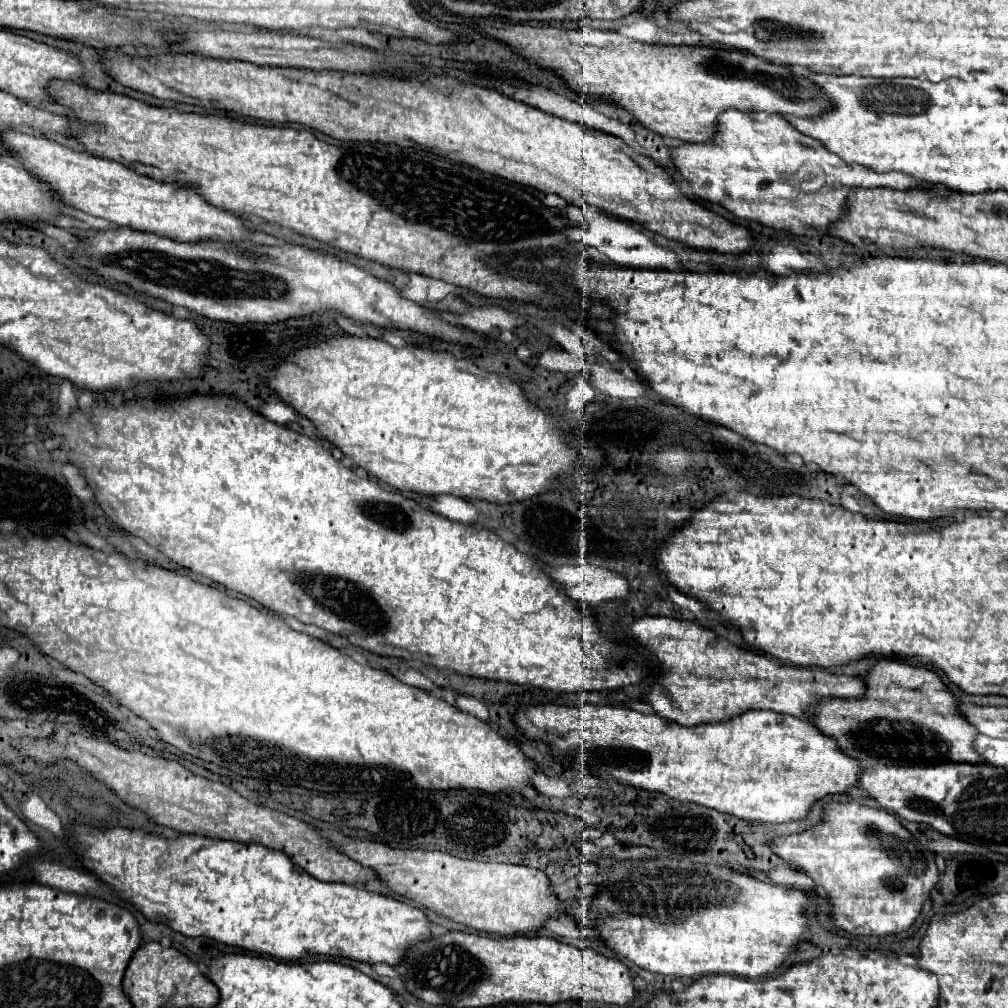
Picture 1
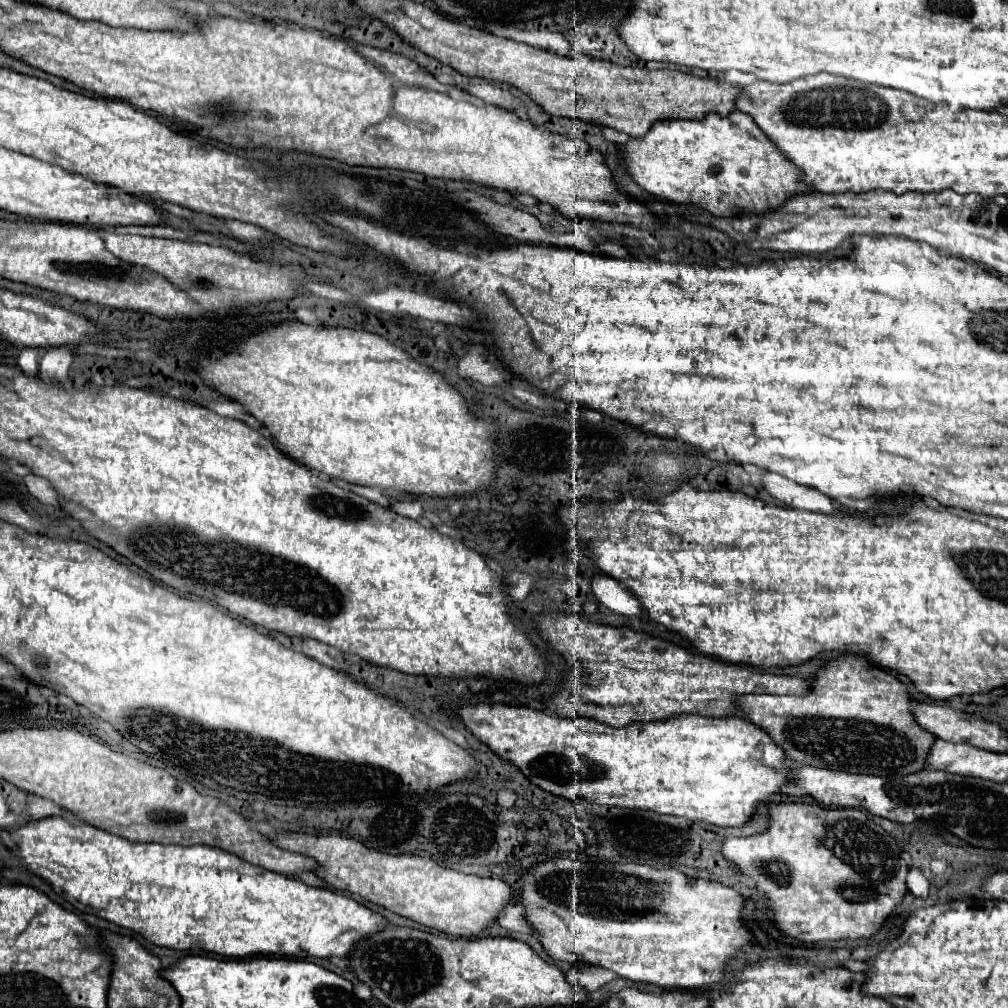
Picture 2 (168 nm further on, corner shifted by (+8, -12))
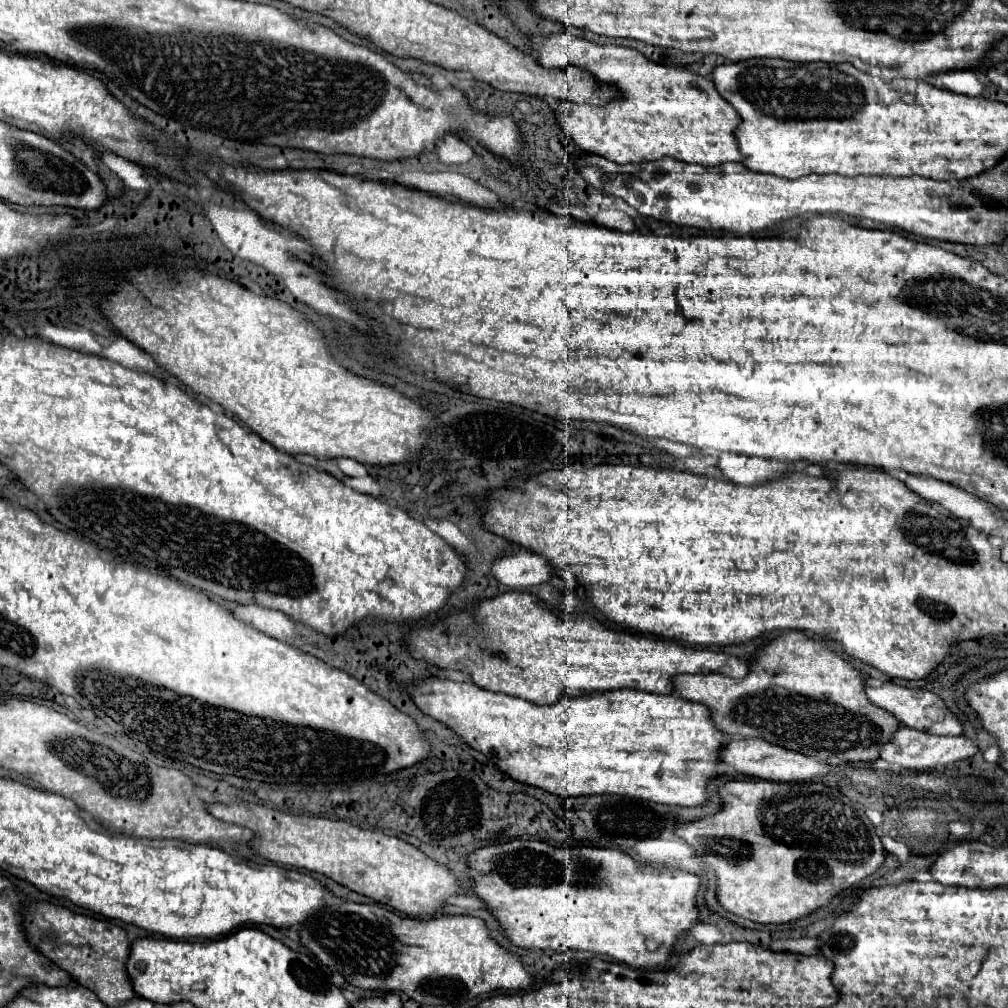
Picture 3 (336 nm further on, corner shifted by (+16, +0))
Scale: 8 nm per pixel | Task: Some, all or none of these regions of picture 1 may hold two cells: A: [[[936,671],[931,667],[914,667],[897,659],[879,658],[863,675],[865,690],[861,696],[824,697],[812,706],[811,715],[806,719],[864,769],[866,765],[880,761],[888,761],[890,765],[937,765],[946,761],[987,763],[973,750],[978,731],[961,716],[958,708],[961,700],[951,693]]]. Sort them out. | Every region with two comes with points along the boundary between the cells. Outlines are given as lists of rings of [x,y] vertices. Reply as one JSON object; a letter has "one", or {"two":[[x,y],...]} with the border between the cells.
{"A":"one"}

